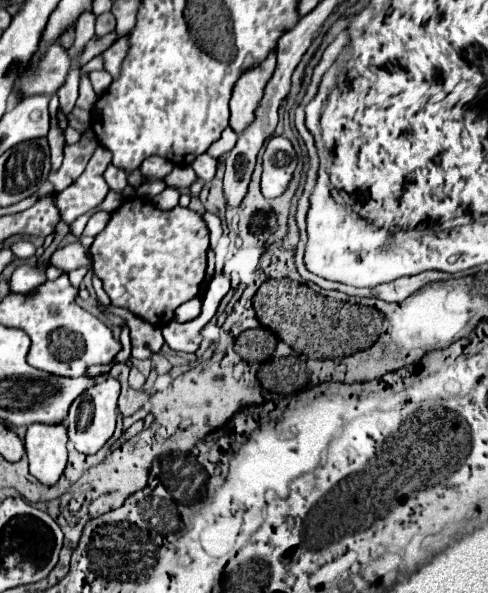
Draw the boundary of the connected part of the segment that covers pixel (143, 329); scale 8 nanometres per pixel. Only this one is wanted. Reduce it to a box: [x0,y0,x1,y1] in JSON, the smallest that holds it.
[94,300,164,360]

